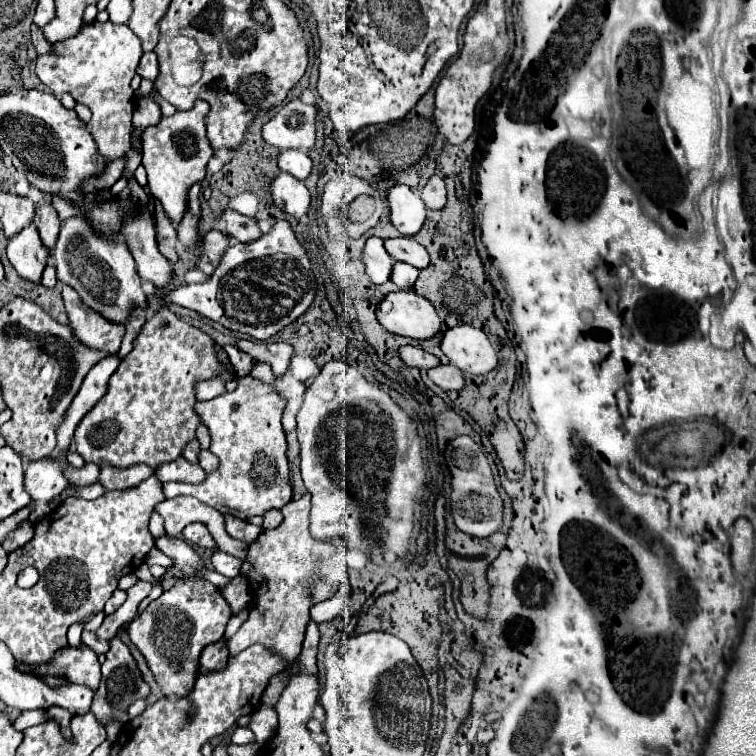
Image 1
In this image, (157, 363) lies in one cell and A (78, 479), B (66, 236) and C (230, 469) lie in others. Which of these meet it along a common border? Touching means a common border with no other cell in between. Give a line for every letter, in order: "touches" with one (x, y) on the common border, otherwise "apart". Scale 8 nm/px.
A: touches (92, 463)
B: touches (133, 342)
C: touches (197, 413)

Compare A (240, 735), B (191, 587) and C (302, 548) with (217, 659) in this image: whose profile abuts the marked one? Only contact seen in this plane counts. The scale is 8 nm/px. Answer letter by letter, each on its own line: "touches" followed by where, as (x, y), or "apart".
A: apart
B: touches (202, 652)
C: touches (228, 648)

